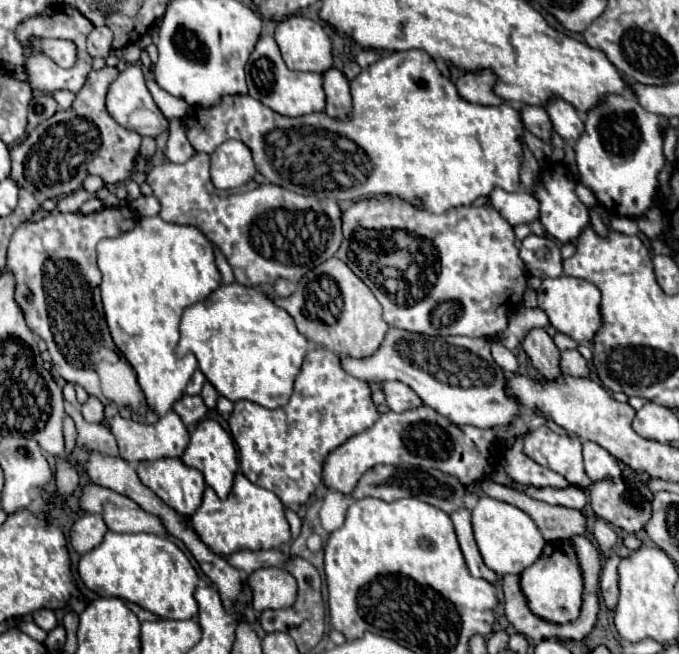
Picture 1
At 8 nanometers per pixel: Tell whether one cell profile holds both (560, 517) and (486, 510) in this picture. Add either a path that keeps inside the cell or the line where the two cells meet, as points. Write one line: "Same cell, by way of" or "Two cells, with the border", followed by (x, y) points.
Two cells, with the border (480, 494), (507, 502), (526, 512), (534, 520), (536, 526), (539, 526), (543, 537), (549, 543)

